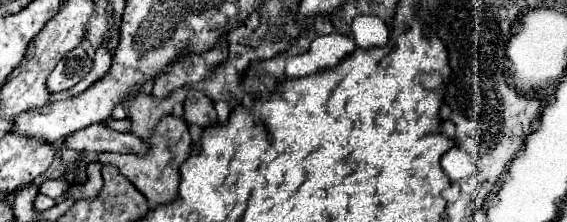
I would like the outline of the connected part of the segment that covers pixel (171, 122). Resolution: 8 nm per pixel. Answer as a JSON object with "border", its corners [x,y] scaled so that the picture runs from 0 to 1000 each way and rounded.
{"border":[[[296,514],[296,532],[282,532],[275,586],[265,622],[254,631],[261,658],[257,694],[176,694],[176,739],[201,739],[219,802],[226,802],[250,883],[265,910],[265,928],[275,919],[296,919],[310,892],[310,838],[317,829],[317,775],[314,748],[332,712],[335,694],[335,568],[325,532],[310,532]]]}

